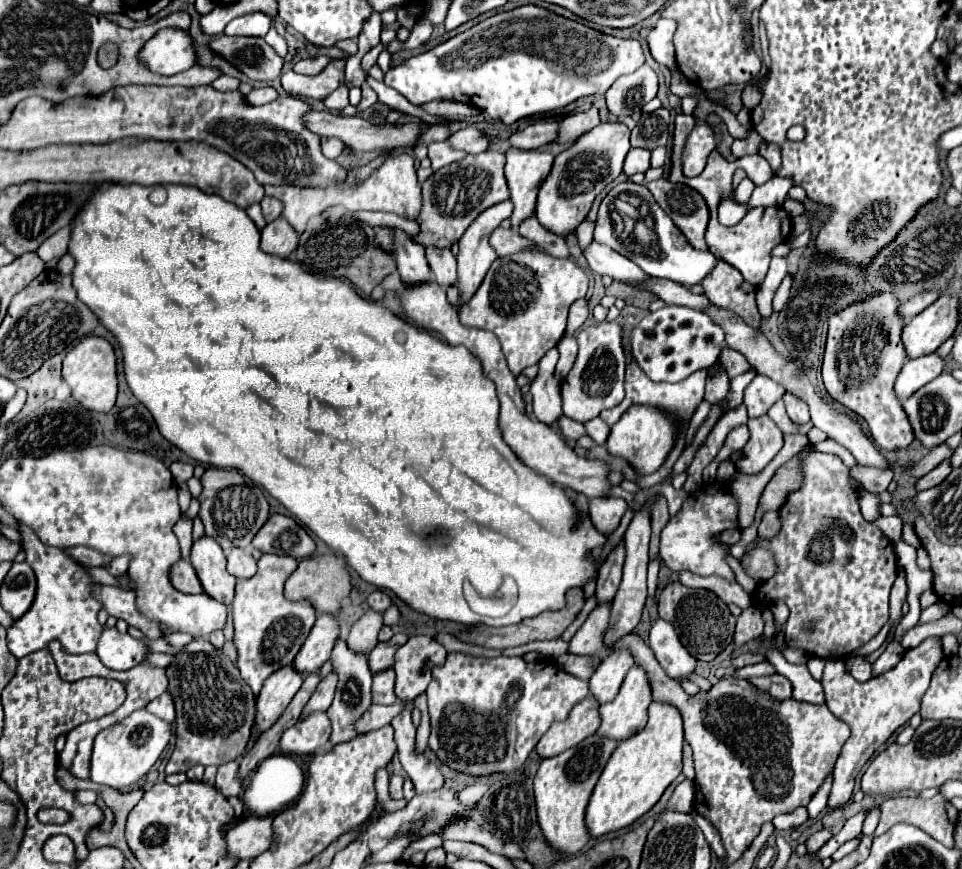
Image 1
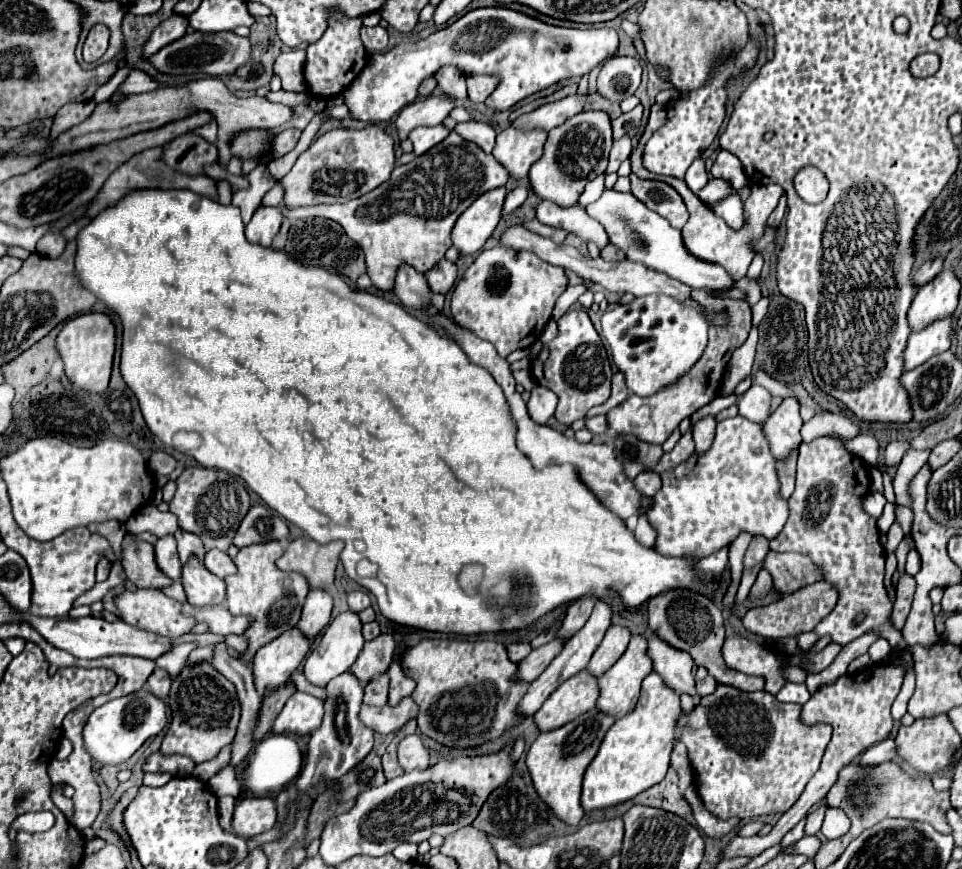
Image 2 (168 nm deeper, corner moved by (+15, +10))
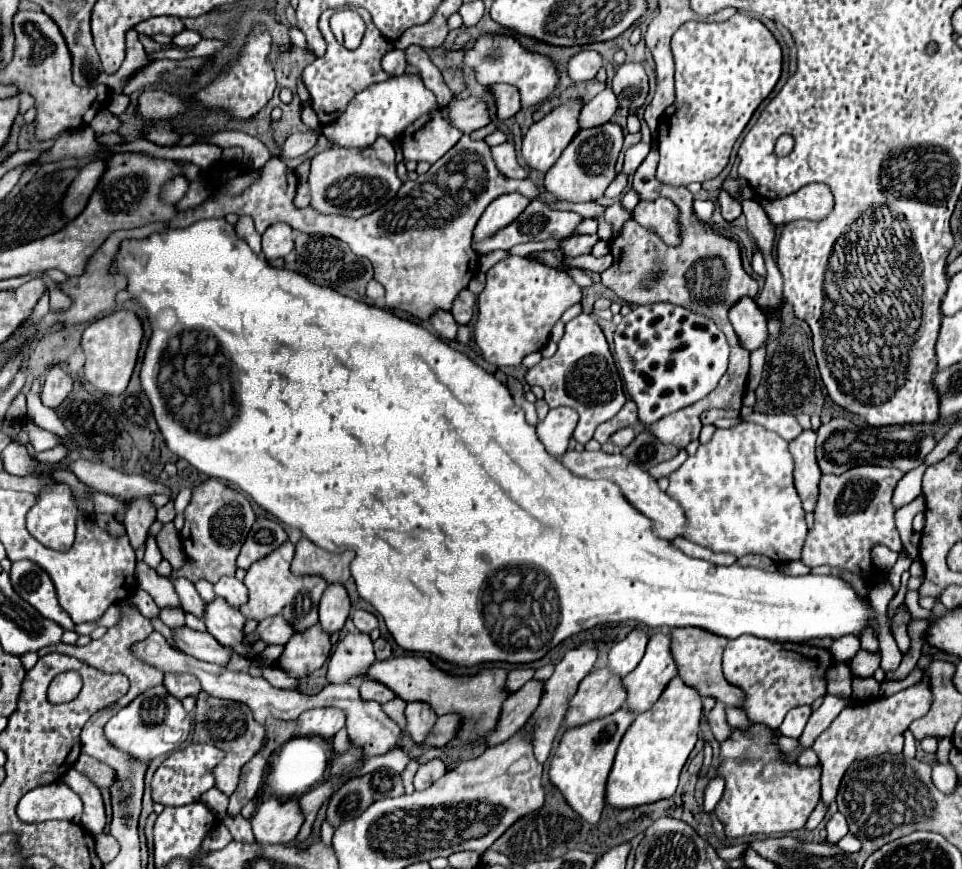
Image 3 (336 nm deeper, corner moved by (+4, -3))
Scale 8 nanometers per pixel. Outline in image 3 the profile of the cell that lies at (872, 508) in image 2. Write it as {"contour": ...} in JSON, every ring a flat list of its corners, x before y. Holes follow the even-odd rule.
{"contour":[[922,497,914,499,912,503,904,505,902,509,896,509,896,515,894,515,894,521,896,521,896,529,898,529,898,533,900,533,900,539,902,539,906,551,908,551,908,555,910,555,912,559,918,555,918,549,910,545,912,519,914,519,914,515,920,513,920,511,924,511,924,499,922,499]]}

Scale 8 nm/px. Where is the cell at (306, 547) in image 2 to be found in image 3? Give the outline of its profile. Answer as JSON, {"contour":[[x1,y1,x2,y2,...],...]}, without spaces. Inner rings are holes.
{"contour":[[304,537,296,545,296,555,290,571,294,575,318,575,326,583,346,583,350,579,348,565,354,559,354,553,346,551,342,555,344,557,328,553]]}

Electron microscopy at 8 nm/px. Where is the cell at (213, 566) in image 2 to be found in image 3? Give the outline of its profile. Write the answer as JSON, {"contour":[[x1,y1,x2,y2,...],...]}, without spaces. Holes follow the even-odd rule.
{"contour":[[222,577,216,585,214,591,218,597,224,597,228,603,232,603,234,607,238,607,240,603,244,603,244,599,248,599,248,591,246,585,242,581,238,581,236,577]]}

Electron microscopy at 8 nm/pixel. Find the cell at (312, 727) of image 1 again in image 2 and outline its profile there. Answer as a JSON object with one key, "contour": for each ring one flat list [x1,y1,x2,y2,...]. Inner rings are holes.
{"contour":[[295,692,277,716,273,732,309,736,313,730,317,730,317,726,321,726,323,712,323,700,305,692]]}

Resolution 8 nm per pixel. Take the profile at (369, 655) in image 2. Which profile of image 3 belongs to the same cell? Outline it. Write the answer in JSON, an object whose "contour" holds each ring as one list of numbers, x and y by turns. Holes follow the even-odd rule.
{"contour":[[366,677,360,683,360,695,362,695,362,699,378,701,378,703,386,703,386,701,394,699,394,691,392,689,388,689,386,685,382,685,380,681,374,681,370,677]]}

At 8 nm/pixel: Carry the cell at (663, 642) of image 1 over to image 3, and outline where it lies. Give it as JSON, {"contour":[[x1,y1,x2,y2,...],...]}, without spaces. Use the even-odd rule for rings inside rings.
{"contour":[[716,703,712,711,704,713,704,721,706,721,708,727,712,729,716,741,728,737,730,727,728,727,728,723,726,723,726,715,724,715,724,705,722,705,722,703]]}

